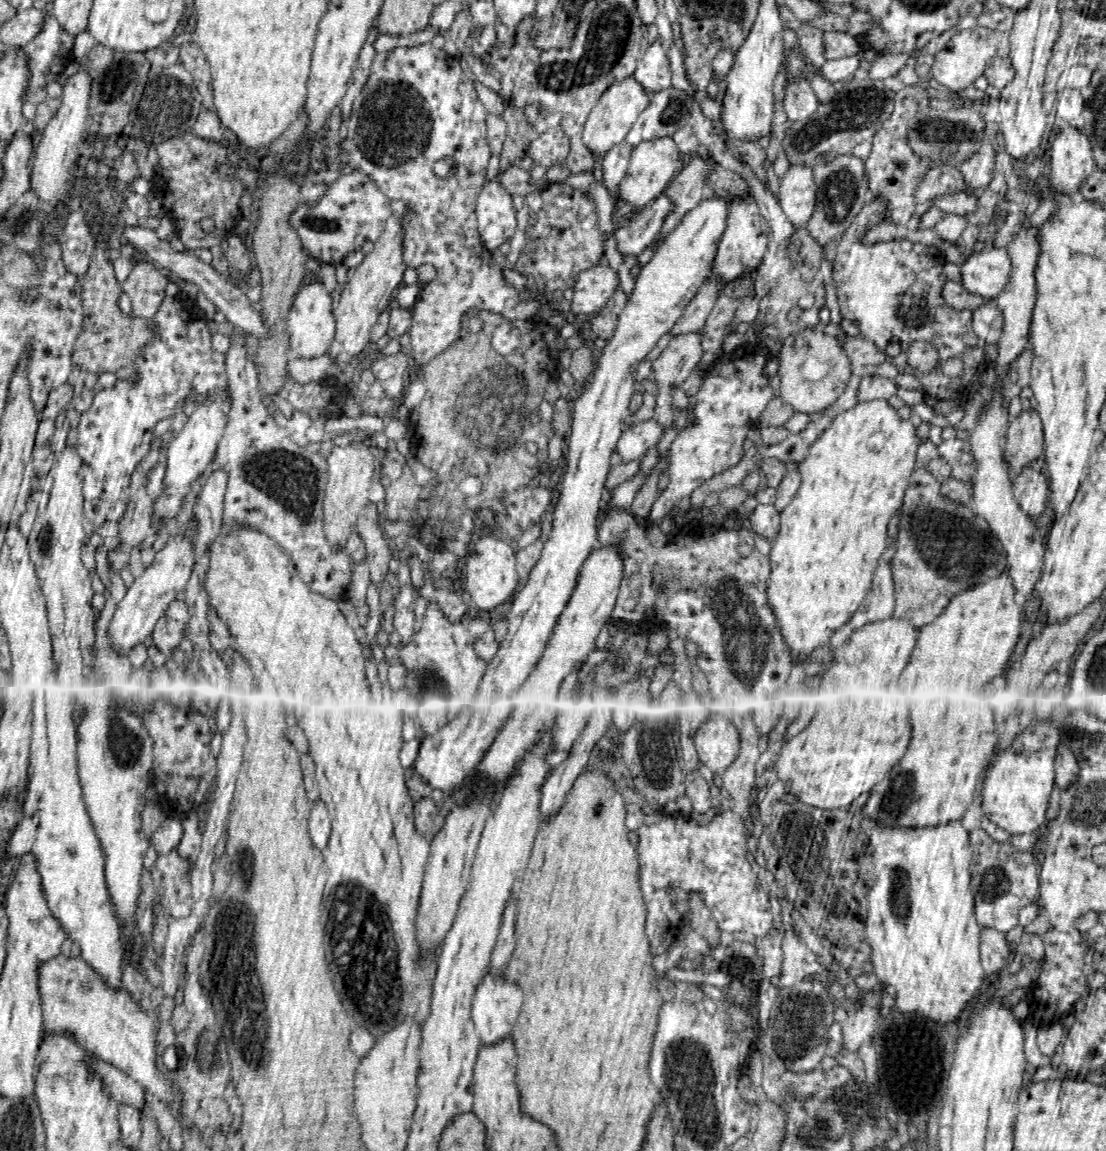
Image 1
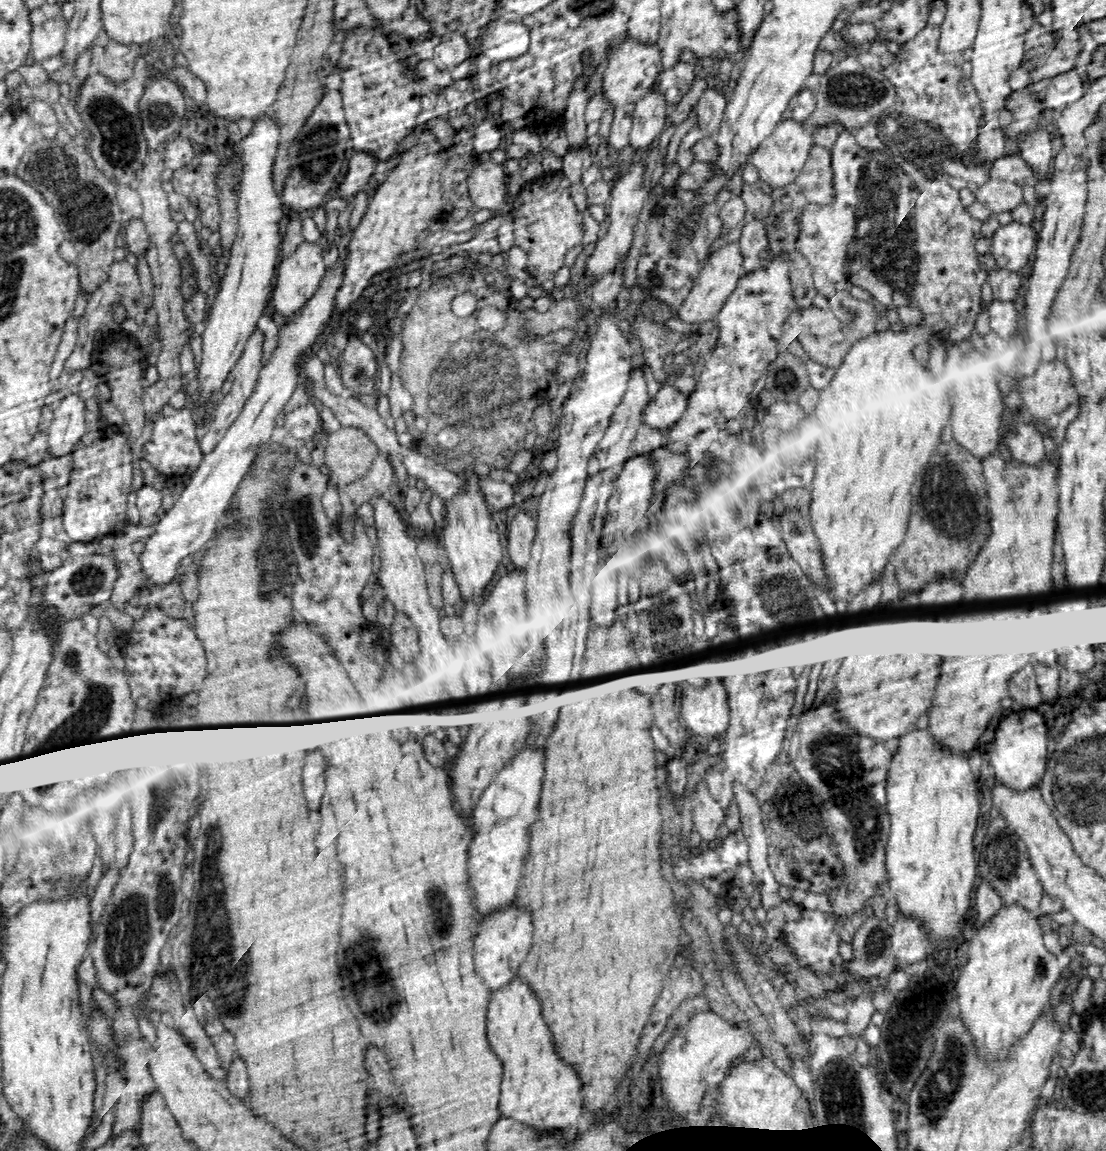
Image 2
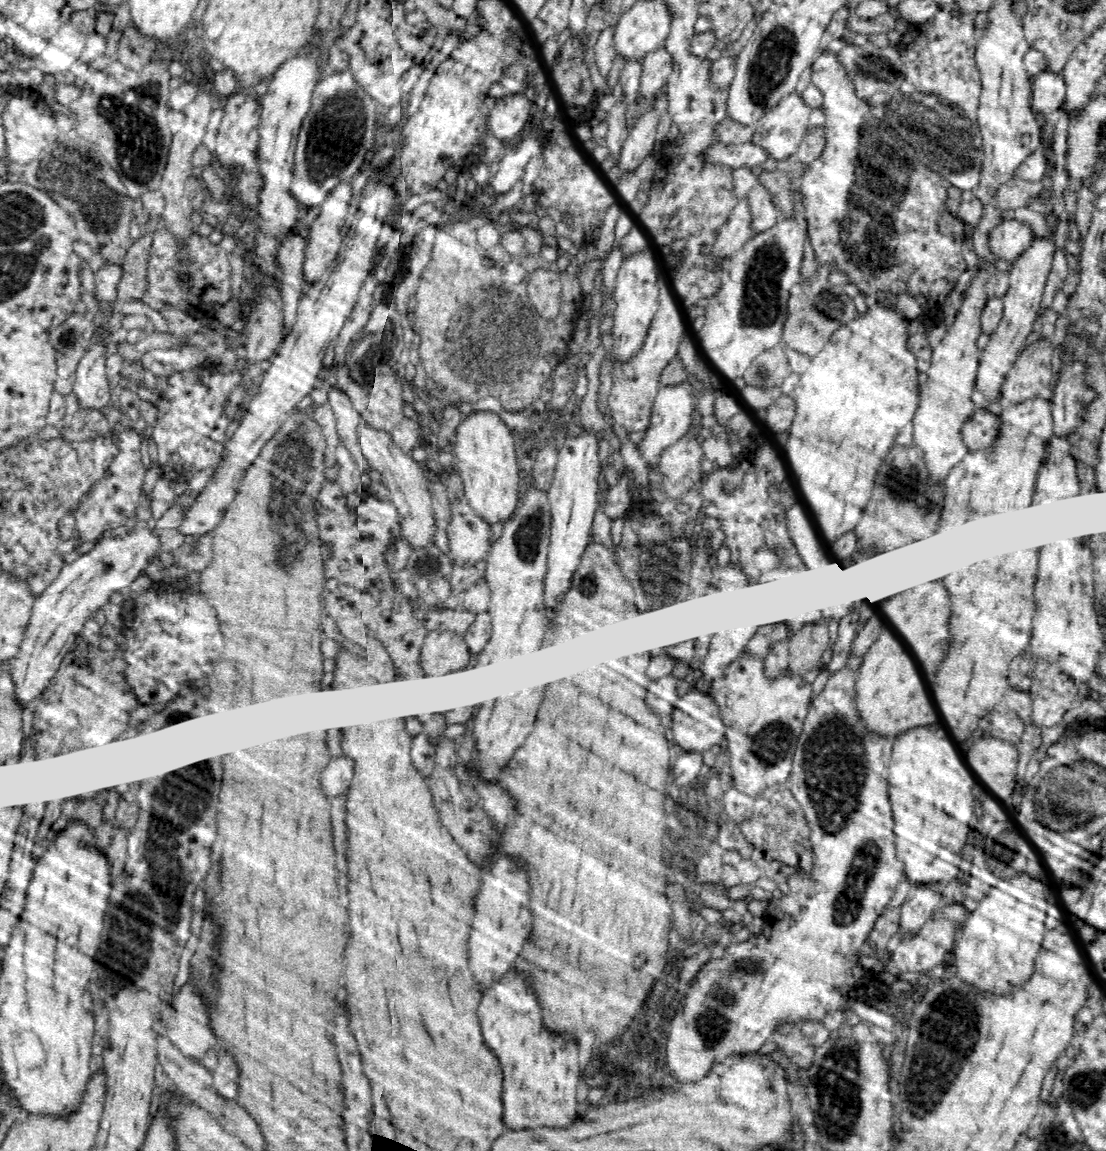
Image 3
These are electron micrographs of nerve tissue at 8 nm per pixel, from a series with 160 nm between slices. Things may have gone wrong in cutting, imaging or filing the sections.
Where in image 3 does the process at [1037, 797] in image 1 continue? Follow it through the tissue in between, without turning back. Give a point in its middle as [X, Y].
[989, 771]

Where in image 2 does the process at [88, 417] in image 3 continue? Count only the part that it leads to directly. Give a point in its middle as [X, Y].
[56, 472]

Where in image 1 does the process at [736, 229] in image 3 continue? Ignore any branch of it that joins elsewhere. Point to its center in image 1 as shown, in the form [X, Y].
[674, 366]

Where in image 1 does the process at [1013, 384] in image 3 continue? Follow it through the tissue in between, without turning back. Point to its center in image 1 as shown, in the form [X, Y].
[1025, 442]

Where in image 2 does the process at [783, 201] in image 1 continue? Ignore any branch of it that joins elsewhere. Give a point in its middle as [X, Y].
[780, 159]

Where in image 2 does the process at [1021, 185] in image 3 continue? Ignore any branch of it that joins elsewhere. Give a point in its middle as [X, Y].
[997, 196]

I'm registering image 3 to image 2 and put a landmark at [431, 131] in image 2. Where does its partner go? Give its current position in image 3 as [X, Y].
[453, 74]

